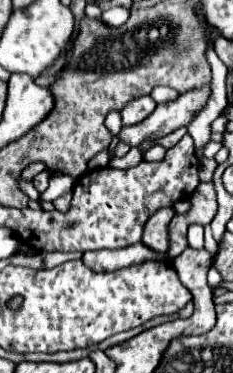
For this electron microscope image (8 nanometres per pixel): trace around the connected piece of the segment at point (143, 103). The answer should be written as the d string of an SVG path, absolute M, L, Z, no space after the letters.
M140 97L136 101L130 101L130 105L126 105L122 109L122 123L124 125L136 125L142 119L146 119L156 107L156 101L152 97Z

